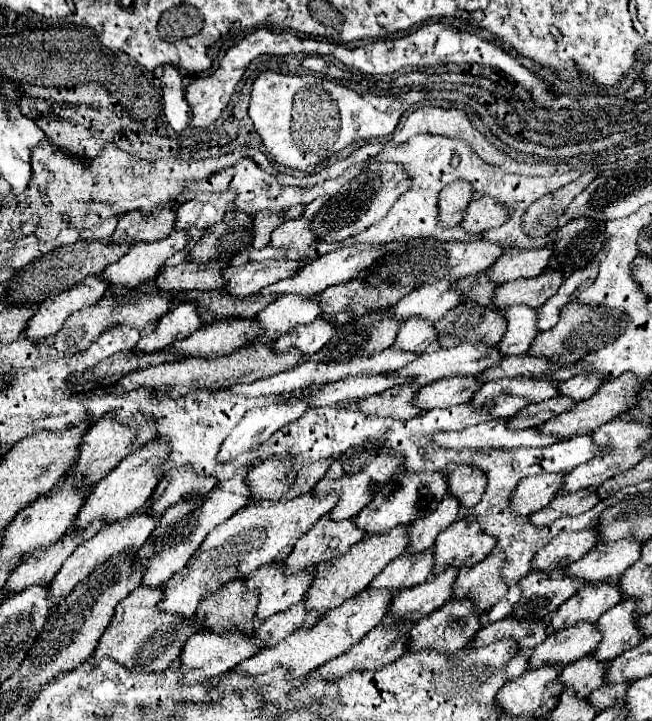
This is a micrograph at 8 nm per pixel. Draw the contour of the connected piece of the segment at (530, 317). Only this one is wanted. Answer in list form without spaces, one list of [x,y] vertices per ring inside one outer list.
[[[513,305],[505,311],[507,331],[499,341],[497,349],[503,355],[523,355],[527,353],[531,341],[539,333],[537,329],[537,311],[525,305]]]

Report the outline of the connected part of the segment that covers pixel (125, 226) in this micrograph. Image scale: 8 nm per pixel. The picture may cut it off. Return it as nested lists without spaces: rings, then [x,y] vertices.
[[[169,207],[161,209],[157,215],[151,217],[143,217],[139,211],[131,211],[119,219],[115,233],[109,237],[109,243],[153,243],[155,239],[165,239],[173,231],[173,223],[175,211]]]

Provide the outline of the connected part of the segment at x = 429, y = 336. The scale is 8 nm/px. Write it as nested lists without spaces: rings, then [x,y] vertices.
[[[409,319],[399,329],[391,347],[397,347],[401,351],[417,351],[417,355],[423,355],[427,347],[435,341],[435,337],[437,337],[435,327],[421,319]]]

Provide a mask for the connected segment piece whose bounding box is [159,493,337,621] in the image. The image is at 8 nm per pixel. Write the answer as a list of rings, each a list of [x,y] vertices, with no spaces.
[[[307,493],[287,503],[261,501],[243,507],[241,511],[237,511],[237,515],[215,527],[207,535],[203,545],[191,555],[187,565],[163,583],[163,601],[159,603],[159,609],[171,615],[179,615],[185,621],[193,619],[201,599],[207,593],[217,591],[221,583],[231,583],[233,579],[247,579],[261,565],[273,565],[283,561],[285,555],[293,551],[297,539],[301,539],[301,535],[305,535],[305,531],[309,531],[309,527],[313,527],[317,519],[327,515],[335,507],[335,503],[335,495],[317,499]]]

